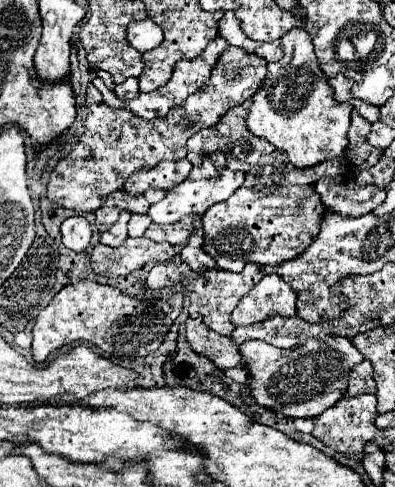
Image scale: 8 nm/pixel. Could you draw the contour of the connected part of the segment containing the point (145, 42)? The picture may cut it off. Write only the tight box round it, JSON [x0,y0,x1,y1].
[127,18,163,53]

